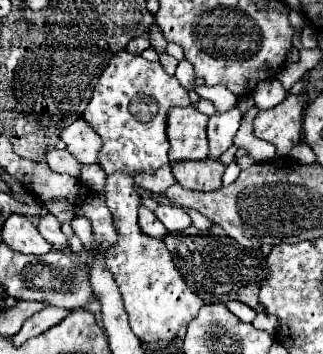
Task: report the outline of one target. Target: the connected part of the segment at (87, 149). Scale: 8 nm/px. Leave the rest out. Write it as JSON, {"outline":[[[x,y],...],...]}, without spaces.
{"outline":[[[78,118],[70,126],[66,126],[60,138],[66,142],[66,150],[72,152],[82,164],[98,162],[102,138],[94,132],[94,128],[84,118]]]}

